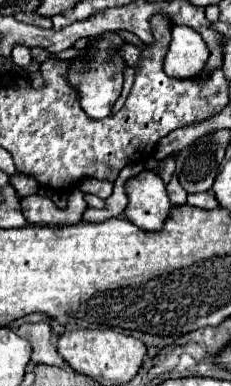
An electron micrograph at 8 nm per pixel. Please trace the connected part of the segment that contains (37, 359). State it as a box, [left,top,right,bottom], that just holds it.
[17,323,63,367]

